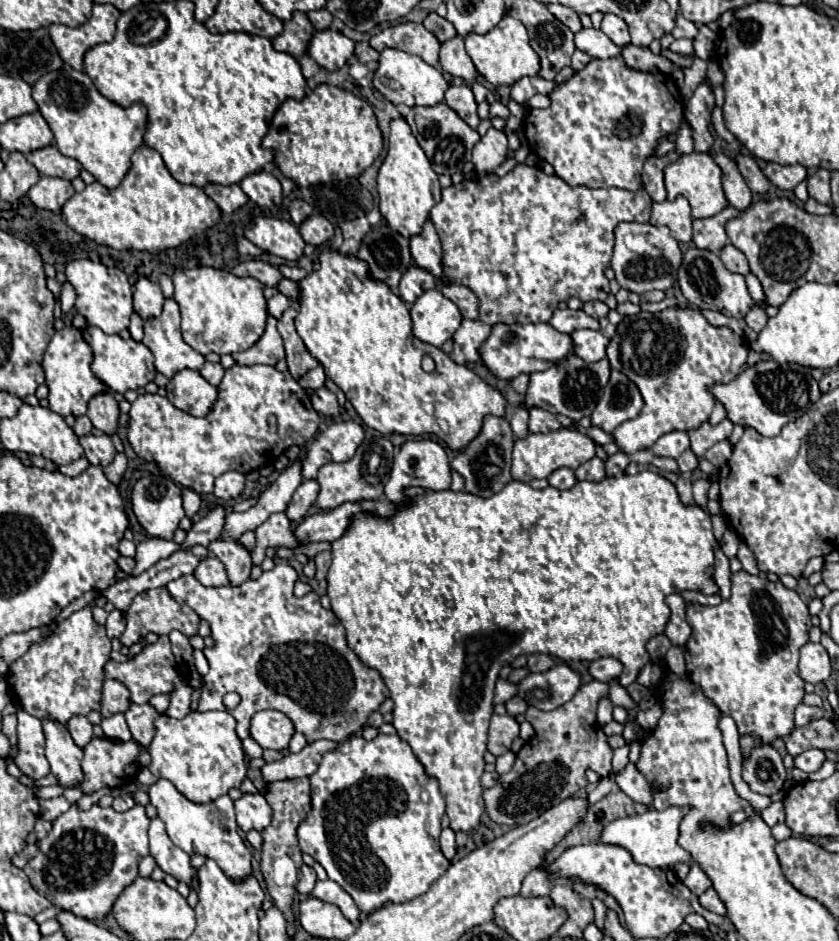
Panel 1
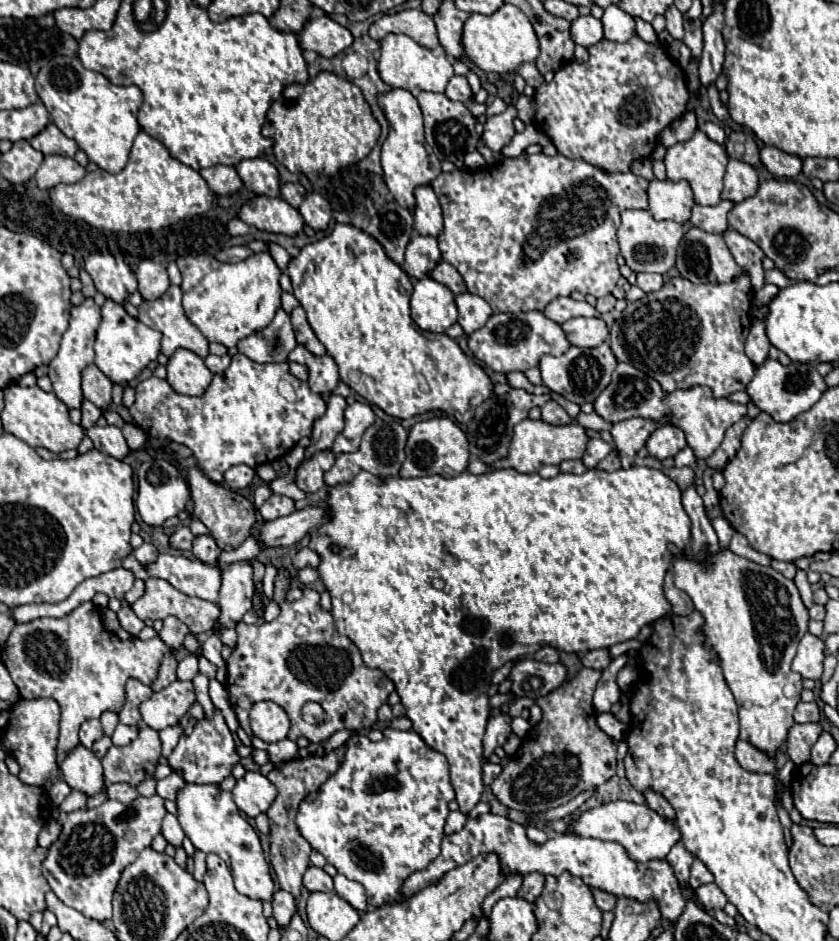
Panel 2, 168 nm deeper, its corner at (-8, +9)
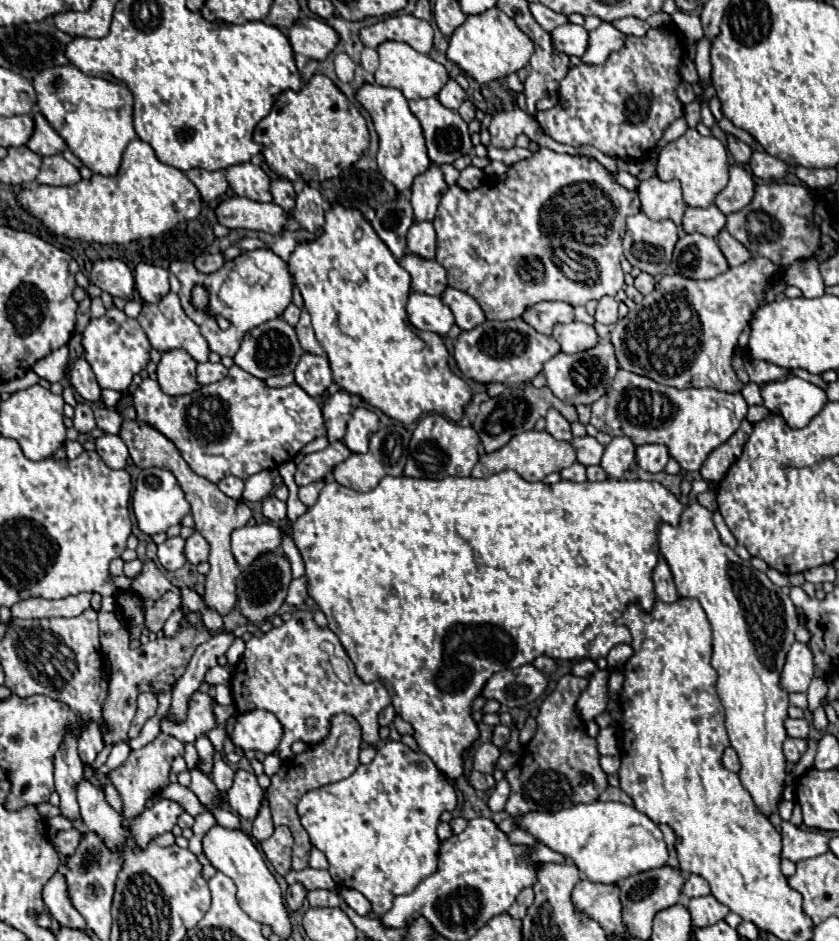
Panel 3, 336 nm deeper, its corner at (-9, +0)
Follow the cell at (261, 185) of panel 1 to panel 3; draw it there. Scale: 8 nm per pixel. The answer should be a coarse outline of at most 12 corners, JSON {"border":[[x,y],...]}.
{"border":[[250,162],[228,166],[238,196],[272,202],[270,178]]}

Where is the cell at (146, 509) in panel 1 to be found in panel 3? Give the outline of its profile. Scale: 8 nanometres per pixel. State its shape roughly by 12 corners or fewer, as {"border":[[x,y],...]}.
{"border":[[138,474],[132,508],[138,528],[166,532],[190,512],[174,474]]}

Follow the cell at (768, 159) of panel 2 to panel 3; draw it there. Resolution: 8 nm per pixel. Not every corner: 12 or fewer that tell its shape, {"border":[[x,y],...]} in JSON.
{"border":[[754,152],[750,170],[762,180],[778,180],[786,174],[786,162]]}

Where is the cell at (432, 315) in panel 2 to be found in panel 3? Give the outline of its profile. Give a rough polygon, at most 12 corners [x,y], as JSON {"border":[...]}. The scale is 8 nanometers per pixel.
{"border":[[410,292],[406,312],[418,330],[444,336],[454,324],[438,296]]}

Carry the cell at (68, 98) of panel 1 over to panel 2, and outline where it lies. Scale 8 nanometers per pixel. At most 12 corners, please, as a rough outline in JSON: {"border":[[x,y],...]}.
{"border":[[77,57],[37,73],[37,93],[89,161],[119,173],[141,131],[139,87]]}

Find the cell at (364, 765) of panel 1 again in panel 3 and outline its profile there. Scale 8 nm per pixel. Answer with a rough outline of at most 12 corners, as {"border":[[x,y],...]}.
{"border":[[388,740],[298,814],[382,916],[436,872],[456,790]]}

